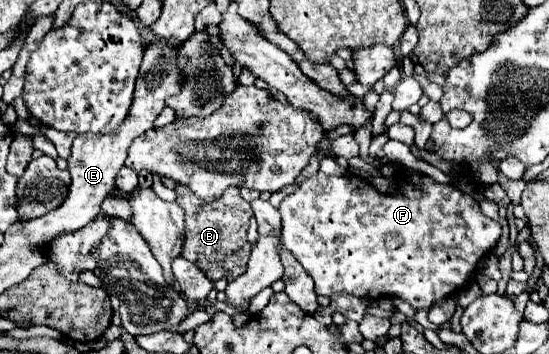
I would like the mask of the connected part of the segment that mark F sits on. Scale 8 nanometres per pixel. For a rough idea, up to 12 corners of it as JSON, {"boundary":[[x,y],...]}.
{"boundary":[[404,170],[316,172],[280,204],[316,294],[430,308],[502,226]]}

